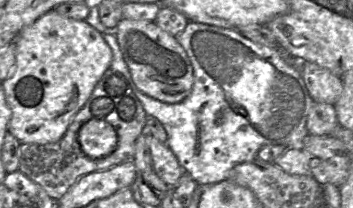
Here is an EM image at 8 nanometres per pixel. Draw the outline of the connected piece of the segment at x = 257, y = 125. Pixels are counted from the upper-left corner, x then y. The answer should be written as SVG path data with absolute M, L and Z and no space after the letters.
M189 21L186 28L178 36L176 36L176 39L189 57L194 71L193 88L189 96L184 101L172 104L156 100L140 91L134 84L132 76L123 76L128 81L137 98L141 101L146 114L148 116L157 118L162 123L167 132L166 145L175 154L180 165L186 170L186 173L188 173L198 183L199 186L207 187L228 179L231 170L236 165L249 162L257 158L258 152L265 145L283 145L288 149L303 148L304 140L309 135L307 131L307 117L314 101L312 100L304 83L301 74L301 68L298 68L287 62L276 50L252 42L236 29L225 29Z

